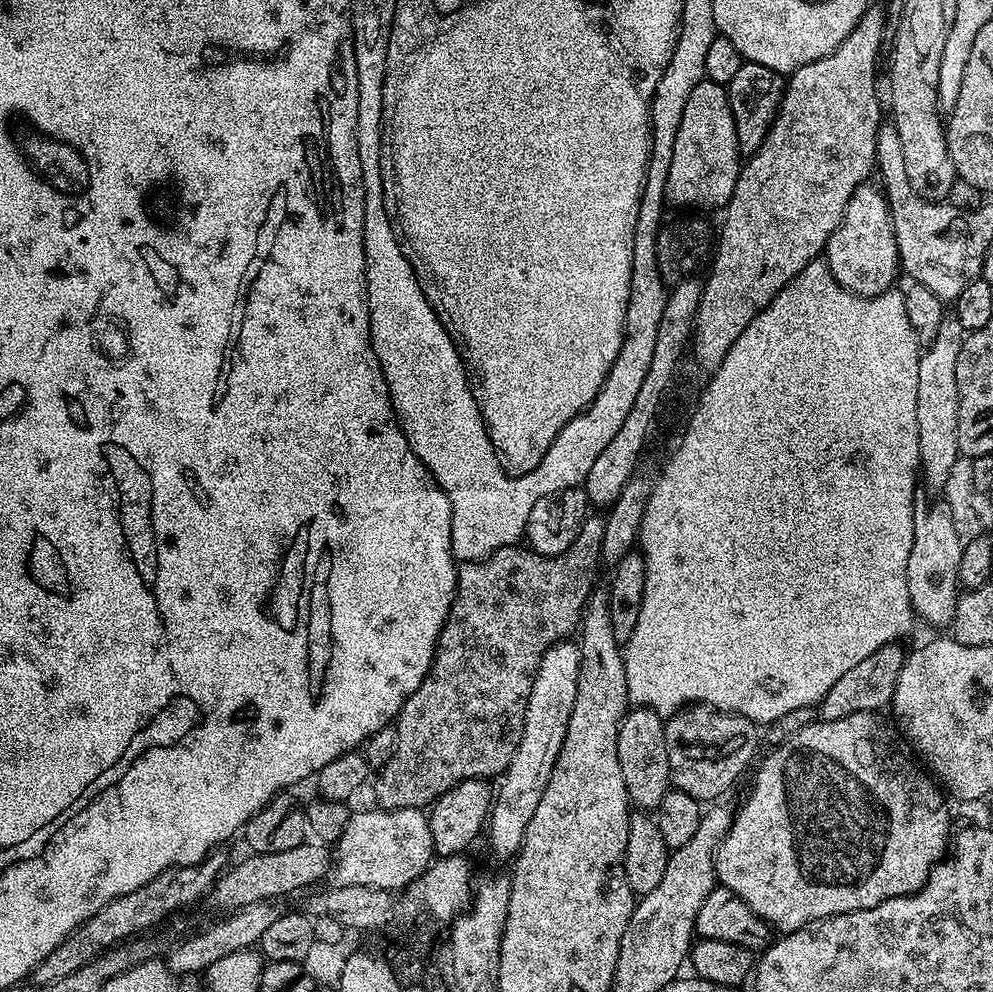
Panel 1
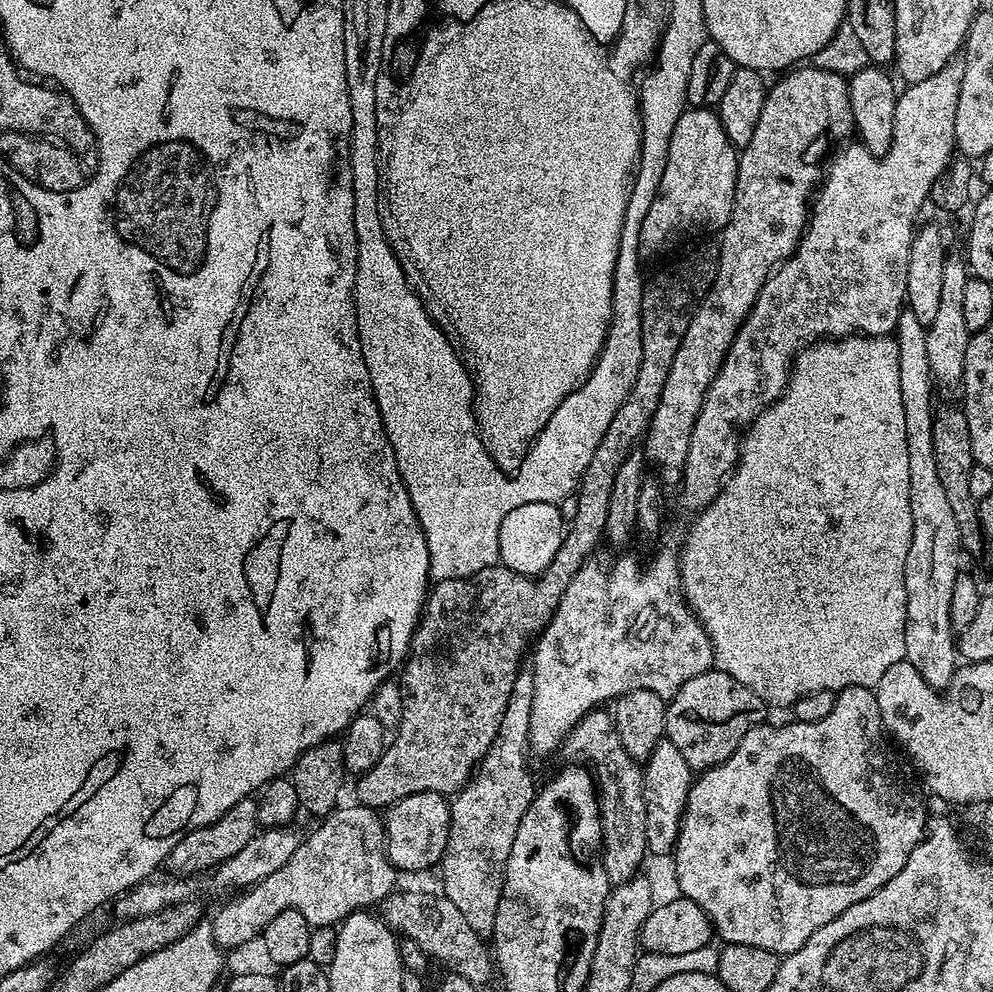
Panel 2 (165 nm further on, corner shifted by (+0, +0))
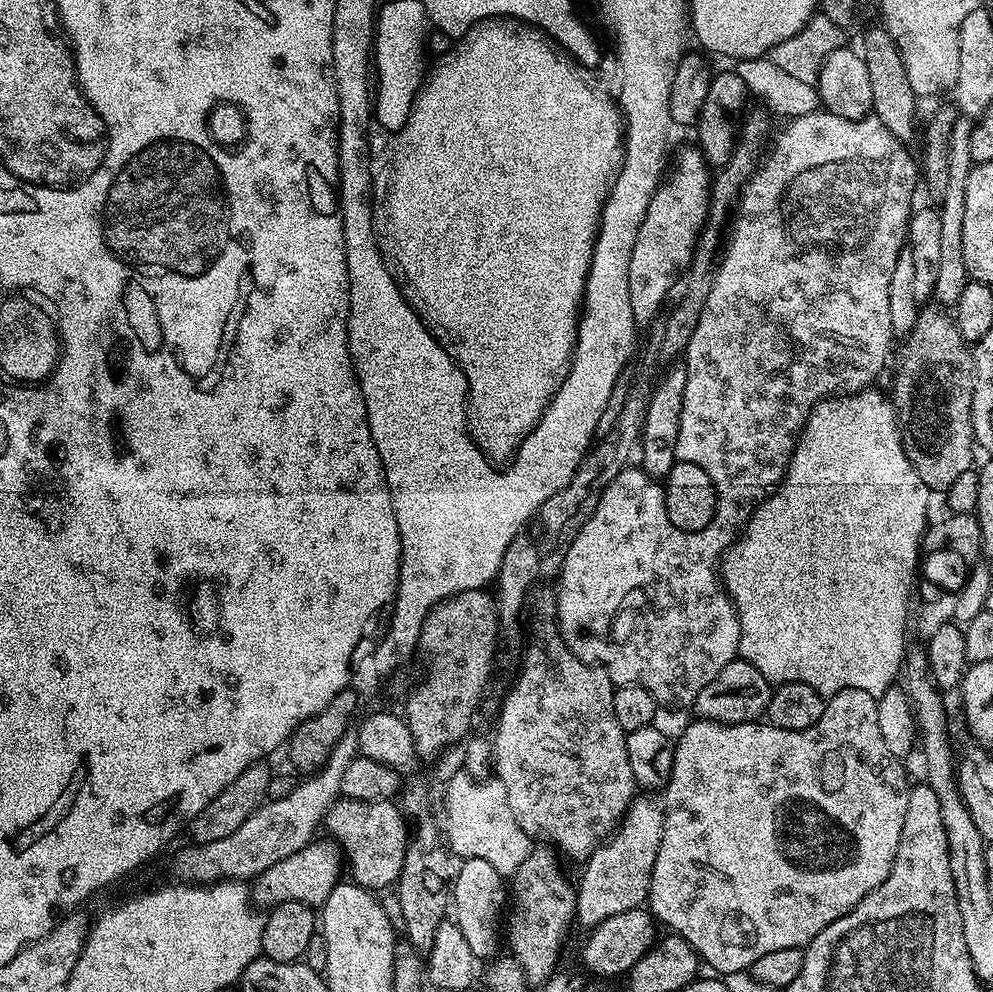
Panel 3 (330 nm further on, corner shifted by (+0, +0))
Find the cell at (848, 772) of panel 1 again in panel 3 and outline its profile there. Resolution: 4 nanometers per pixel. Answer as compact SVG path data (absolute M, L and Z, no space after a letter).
M847 688L825 703L822 718L806 730L788 730L767 722L750 724L719 724L713 720L693 719L693 724L675 741L674 766L662 792L664 833L654 862L647 907L661 925L685 939L699 959L714 968L715 973L748 972L762 954L773 950L804 948L826 926L830 926L847 912L852 912L866 894L870 894L890 874L902 842L902 828L906 822L906 808L910 791L910 777L901 757L886 746L882 729L878 726L877 697L866 690Z

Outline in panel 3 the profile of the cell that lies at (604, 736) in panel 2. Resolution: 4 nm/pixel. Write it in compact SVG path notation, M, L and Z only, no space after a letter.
M537 587L530 600L532 637L524 648L520 673L496 716L496 740L491 741L495 775L505 786L514 816L528 836L552 846L558 844L565 857L587 862L628 813L628 807L638 795L638 785L626 750L625 730L618 718L614 718L614 685L610 674L570 651L560 634L553 589Z

